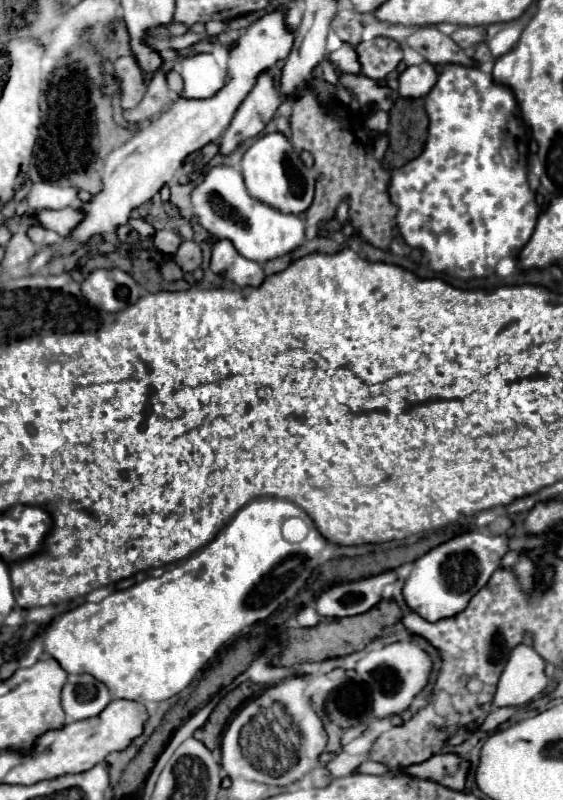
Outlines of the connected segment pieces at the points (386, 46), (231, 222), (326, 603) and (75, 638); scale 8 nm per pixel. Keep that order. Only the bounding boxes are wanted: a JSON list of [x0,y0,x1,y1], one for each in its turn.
[[357,38,403,80],[191,164,305,264],[315,572,395,618],[37,498,327,704]]

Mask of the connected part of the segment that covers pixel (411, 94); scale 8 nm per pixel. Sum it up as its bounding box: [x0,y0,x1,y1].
[399,62,437,98]

